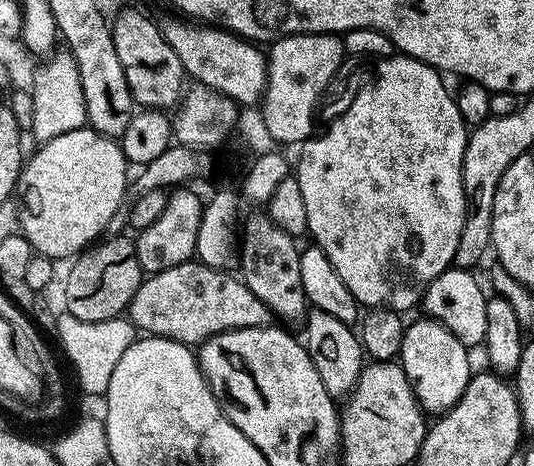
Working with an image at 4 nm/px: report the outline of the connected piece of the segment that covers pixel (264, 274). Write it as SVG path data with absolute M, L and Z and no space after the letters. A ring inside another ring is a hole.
M250 212L240 234L240 277L255 296L268 304L275 319L301 323L308 313L304 284L300 284L300 246L296 238L280 227L266 212Z

